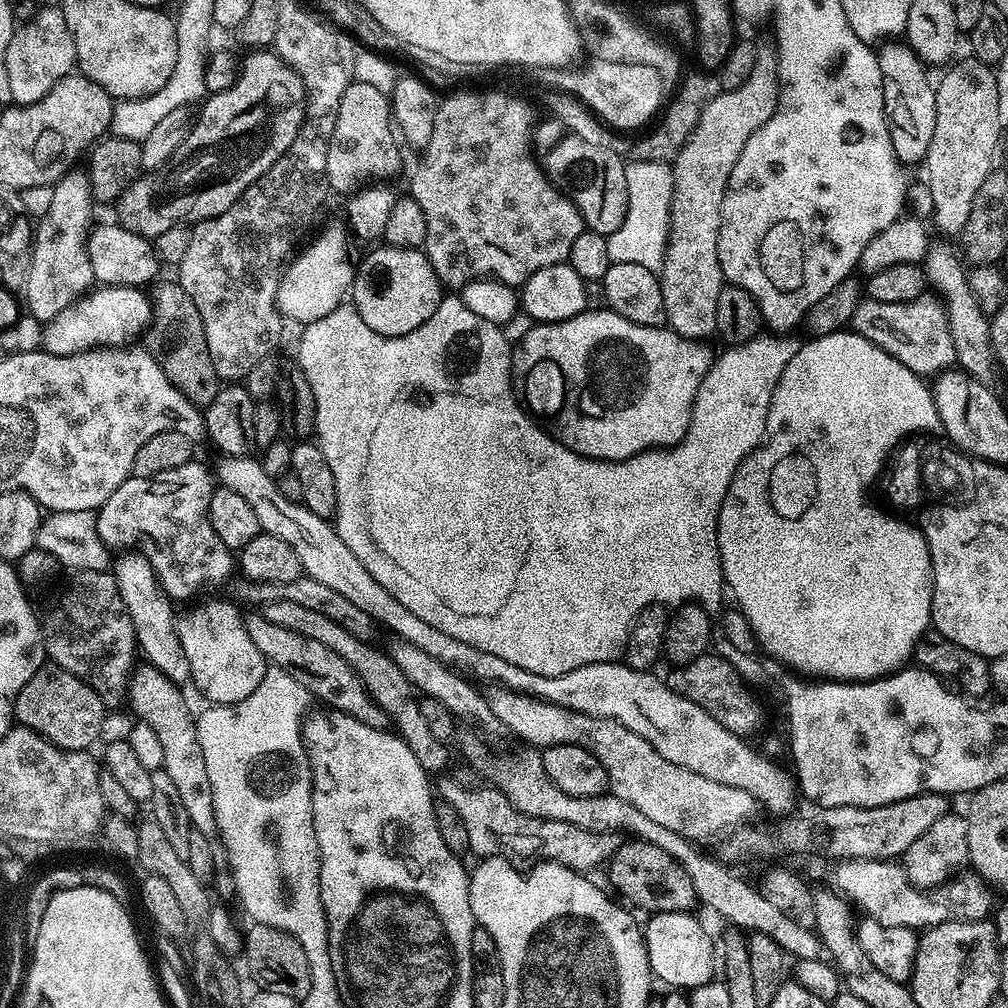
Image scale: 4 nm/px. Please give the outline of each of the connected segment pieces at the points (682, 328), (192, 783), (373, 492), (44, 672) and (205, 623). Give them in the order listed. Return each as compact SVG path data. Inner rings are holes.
M761 47L754 58L754 70L750 70L750 78L746 78L746 82L742 82L738 90L721 91L720 95L714 97L704 107L690 138L684 143L675 160L671 161L672 200L668 218L668 244L664 250L664 264L658 275L662 286L667 327L680 336L691 340L704 340L716 332L718 294L726 286L718 262L718 230L722 222L722 198L728 189L734 162L738 162L738 154L742 154L742 146L750 142L750 134L754 134L754 130L770 122L778 106L779 97L780 63L776 60L775 51L771 47Z
M147 662L141 663L139 669L131 673L127 682L126 700L132 703L133 717L147 724L158 734L159 745L162 746L162 770L170 774L178 794L182 798L182 806L186 806L186 818L190 818L195 831L206 834L209 838L217 835L216 815L214 814L214 790L210 790L210 774L206 774L206 758L202 758L202 746L196 740L196 716L188 709L188 700L180 693L181 685L172 681L166 674L152 667Z
M448 295L441 299L438 310L434 310L434 314L430 314L430 318L426 318L426 322L422 322L422 326L418 326L418 330L410 330L410 334L405 336L383 336L374 330L370 330L370 326L366 326L366 322L362 322L362 314L358 314L358 310L348 302L340 304L330 314L318 318L301 331L304 333L300 336L300 364L298 364L298 368L299 371L306 374L306 382L310 382L310 390L314 394L314 402L316 403L316 431L314 436L319 443L322 454L326 454L326 463L330 465L330 470L334 474L334 490L336 491L334 527L336 533L342 538L342 542L346 542L346 546L350 546L350 550L354 550L358 562L362 562L362 566L366 566L366 570L370 570L370 574L374 579L383 588L390 590L390 594L394 594L394 598L398 598L398 602L402 602L402 606L406 606L406 610L410 610L410 614L418 614L418 618L422 618L422 622L430 622L430 626L438 626L438 630L442 630L442 634L450 634L450 638L458 638L458 642L466 642L466 646L486 650L486 654L495 654L497 658L506 658L506 662L514 662L514 666L522 666L522 670L530 670L530 674L542 674L543 676L570 674L570 670L578 670L578 666L619 661L624 655L625 646L628 645L628 632L632 629L634 617L643 608L649 608L652 604L679 606L695 602L703 604L709 614L719 613L722 608L720 603L723 602L724 596L726 600L724 571L722 570L720 547L718 546L718 514L720 513L720 507L730 490L730 482L734 478L738 466L744 461L744 457L750 455L765 439L768 431L768 411L774 394L774 386L778 386L778 378L782 378L782 370L790 362L790 358L794 358L794 354L801 346L801 341L799 339L791 340L793 337L788 334L761 334L741 344L725 347L724 356L717 355L713 359L712 369L708 371L706 378L702 378L702 386L698 386L698 394L694 398L694 406L692 407L692 421L686 430L684 439L671 446L649 448L625 460L592 460L588 456L579 456L574 450L562 446L562 442L555 440L548 431L533 420L522 407L520 401L516 399L516 392L512 388L513 345L510 340L508 344L507 338L504 337L505 329L494 322L486 322L486 318L478 318L478 314L474 314L474 310L470 310L470 306L466 306L466 302L460 299L459 295Z
M46 662L19 692L13 715L19 725L34 729L51 744L82 752L91 749L99 738L104 710L106 703L93 688L57 664Z
M208 600L205 604L193 603L189 612L182 611L176 616L176 630L181 639L182 650L186 662L189 663L191 683L212 704L229 703L230 698L243 698L251 694L262 682L266 671L266 661L263 654L250 642L250 634L244 628L244 616L228 600Z

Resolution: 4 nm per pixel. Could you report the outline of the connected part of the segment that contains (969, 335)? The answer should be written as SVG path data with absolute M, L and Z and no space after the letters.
M929 243L928 252L922 261L924 278L927 287L938 297L948 316L956 364L978 382L991 385L992 379L998 376L998 365L996 355L992 351L990 320L978 306L978 302L970 290L965 261L958 255L957 249L953 248L948 244Z

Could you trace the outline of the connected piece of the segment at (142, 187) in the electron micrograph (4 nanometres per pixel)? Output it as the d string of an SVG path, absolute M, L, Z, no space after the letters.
M252 50L247 53L249 55L242 60L242 71L236 77L236 84L230 86L221 92L213 92L203 101L204 109L195 117L194 123L188 129L188 137L182 142L173 154L160 168L152 171L145 171L136 177L128 189L121 194L118 207L120 207L120 217L118 223L124 228L128 228L132 232L136 232L140 236L147 238L158 237L164 230L176 225L193 225L199 224L201 220L209 220L218 214L222 214L226 210L230 210L230 206L234 206L234 202L249 188L250 185L258 178L262 178L262 174L266 174L266 170L270 170L270 166L274 166L274 162L278 162L278 158L282 158L282 154L286 154L286 150L290 150L290 146L294 142L294 138L300 136L300 127L304 125L304 87L302 80L298 78L298 74L294 74L292 70L287 68L280 61L279 56L272 50Z

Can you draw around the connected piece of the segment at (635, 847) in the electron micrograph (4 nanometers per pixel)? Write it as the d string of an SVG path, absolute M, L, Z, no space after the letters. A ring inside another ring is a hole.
M635 838L629 841L623 841L608 862L613 886L632 903L652 914L693 911L692 908L697 907L698 897L685 868L672 855L648 841Z

